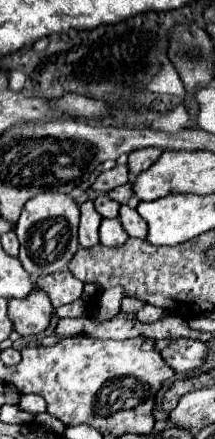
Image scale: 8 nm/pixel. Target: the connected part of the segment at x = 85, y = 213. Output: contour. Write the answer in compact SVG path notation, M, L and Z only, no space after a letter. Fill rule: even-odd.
M86 201L80 205L80 231L78 231L78 237L80 237L80 245L82 247L94 247L100 243L100 237L98 237L98 229L100 229L100 223L102 223L102 217L98 217L96 209L94 209L94 201Z

